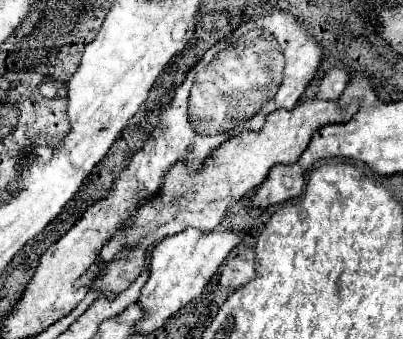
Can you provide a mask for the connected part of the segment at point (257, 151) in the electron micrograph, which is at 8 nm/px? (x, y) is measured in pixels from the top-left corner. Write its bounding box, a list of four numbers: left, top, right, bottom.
[93,100,353,296]

